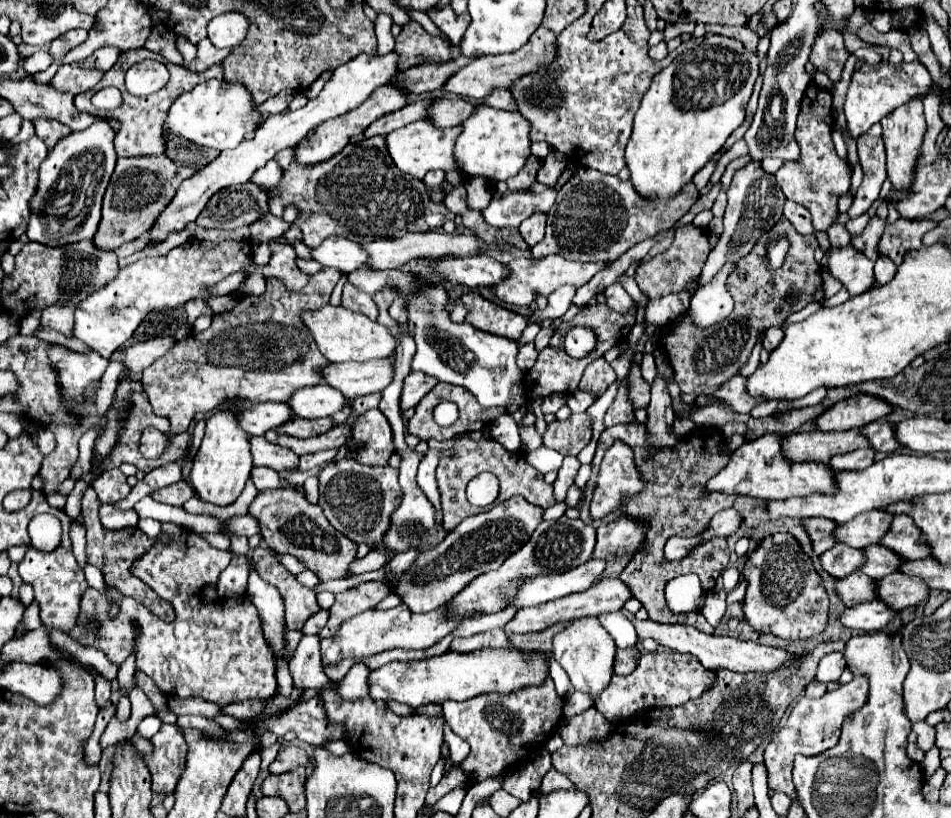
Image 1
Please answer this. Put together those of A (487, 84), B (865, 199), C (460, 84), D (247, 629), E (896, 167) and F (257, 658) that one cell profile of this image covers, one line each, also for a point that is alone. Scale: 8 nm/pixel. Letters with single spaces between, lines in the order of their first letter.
A C
B
D F
E

